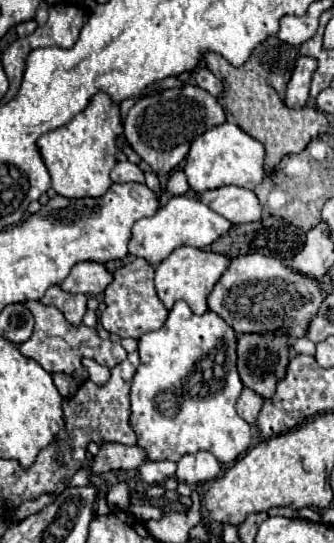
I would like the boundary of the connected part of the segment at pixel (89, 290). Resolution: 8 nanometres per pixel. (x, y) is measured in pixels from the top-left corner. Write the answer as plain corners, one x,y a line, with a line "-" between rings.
83,261
71,269
69,277
65,281
61,281
59,287
67,293
97,295
97,293
105,291
105,287
109,285
111,279
113,279
113,275
101,263

